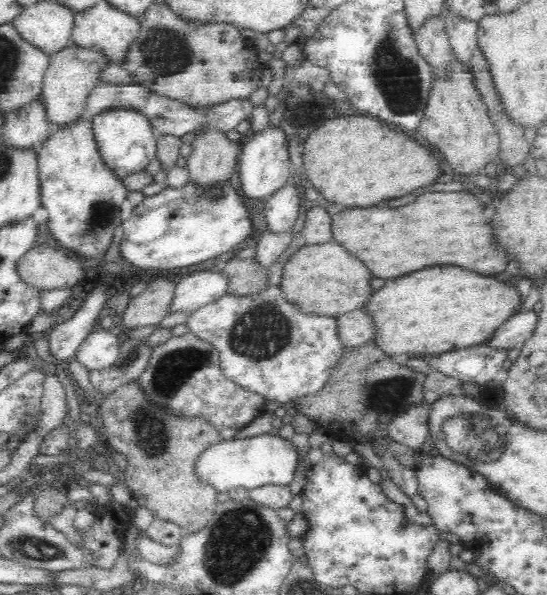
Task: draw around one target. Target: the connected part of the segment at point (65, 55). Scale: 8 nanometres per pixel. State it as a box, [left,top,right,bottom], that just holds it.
[40,41,110,128]

